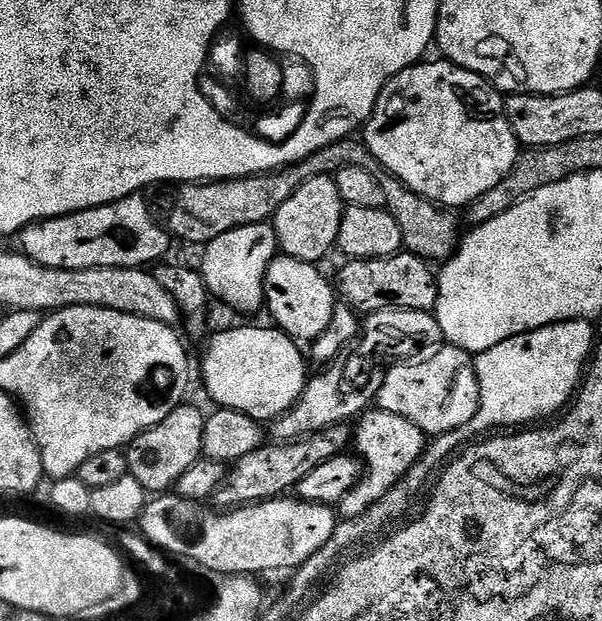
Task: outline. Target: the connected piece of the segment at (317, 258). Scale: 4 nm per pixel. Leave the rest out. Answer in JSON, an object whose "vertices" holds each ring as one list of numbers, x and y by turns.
{"vertices":[[317,175,296,191,274,215,271,221,280,251,286,258,302,260,305,263,318,264,327,253,336,248,339,225,342,224,344,203,339,195,336,178,329,175]]}

